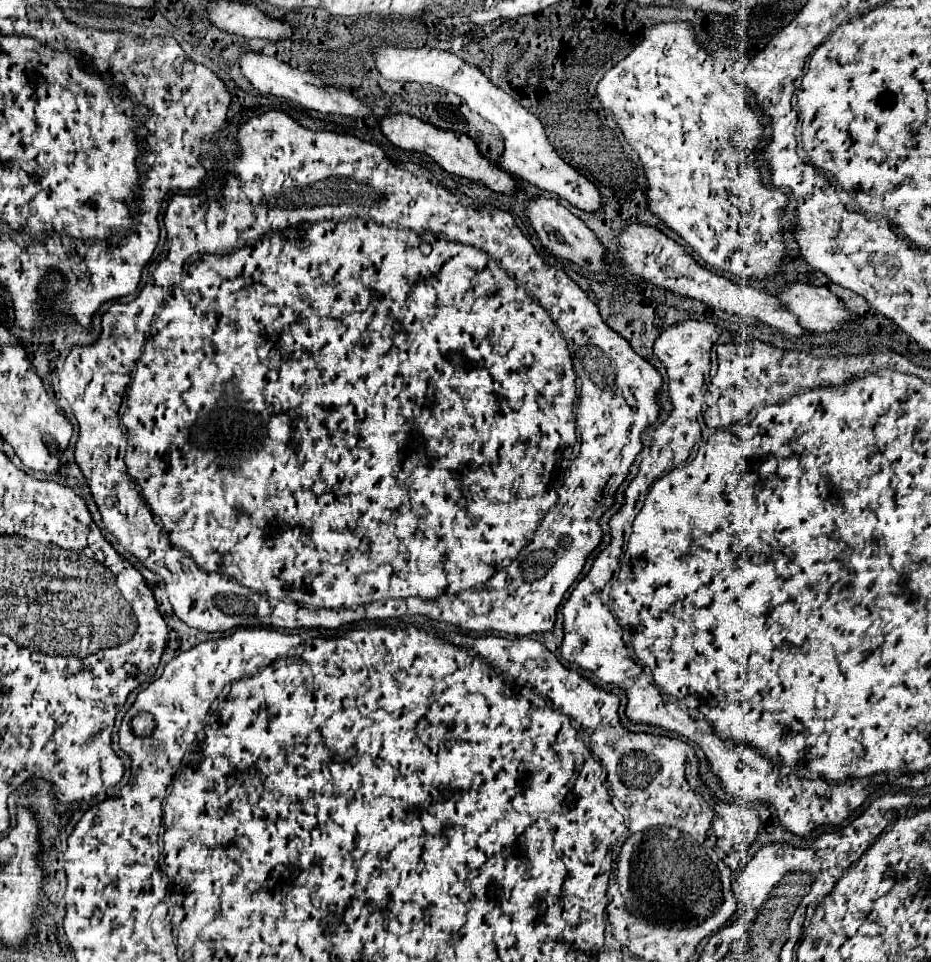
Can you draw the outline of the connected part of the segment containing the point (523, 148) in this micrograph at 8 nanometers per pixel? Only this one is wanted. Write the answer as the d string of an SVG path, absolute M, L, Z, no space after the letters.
M379 48L375 60L377 60L377 70L385 78L399 80L399 82L419 82L419 84L443 88L447 92L455 92L463 100L467 100L471 110L475 110L485 120L495 124L505 138L505 150L499 160L503 170L507 170L515 176L521 176L523 180L539 186L541 190L555 192L557 196L569 200L573 206L577 206L581 210L593 212L599 208L601 198L599 198L597 188L557 156L553 146L547 142L543 124L529 110L525 110L521 104L517 104L509 94L505 94L503 90L493 86L489 82L489 78L485 74L481 74L481 70L477 70L475 66L467 64L465 60L457 58L451 52L425 50L425 48L421 48L421 50Z

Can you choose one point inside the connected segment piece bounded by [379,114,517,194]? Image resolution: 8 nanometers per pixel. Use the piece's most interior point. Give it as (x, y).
(455, 152)

